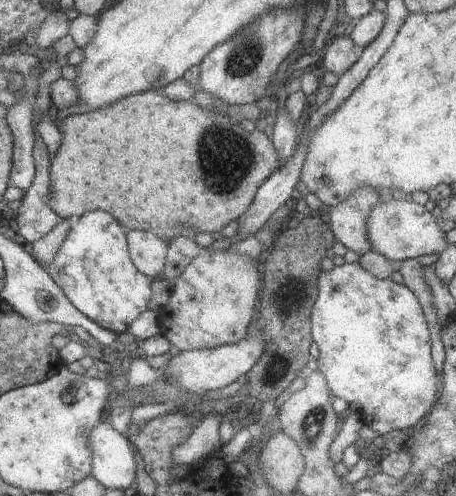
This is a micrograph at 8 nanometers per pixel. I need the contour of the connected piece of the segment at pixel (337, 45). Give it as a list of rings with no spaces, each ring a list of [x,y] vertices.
[[[349,35],[330,40],[325,49],[324,61],[320,69],[339,76],[344,75],[355,64],[359,53],[354,40]]]

